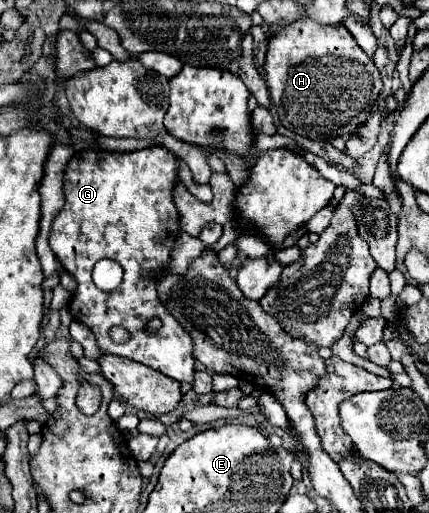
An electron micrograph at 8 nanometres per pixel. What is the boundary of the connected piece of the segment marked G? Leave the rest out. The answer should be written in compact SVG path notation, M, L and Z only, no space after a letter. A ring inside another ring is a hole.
M147 147L141 151L131 151L131 153L107 153L107 151L91 151L83 149L77 157L71 157L65 169L65 205L63 211L57 213L53 219L51 231L49 231L49 245L59 263L67 273L71 273L77 281L79 287L71 299L71 315L85 323L101 349L101 353L111 353L119 357L127 357L131 361L143 363L175 381L187 381L193 383L193 373L195 373L195 359L193 359L193 341L191 337L183 331L183 327L167 313L163 303L157 297L157 277L161 269L167 265L175 237L179 233L179 215L173 205L173 185L177 183L177 157L171 153L167 147ZM101 259L113 259L123 267L123 281L121 281L121 293L109 293L101 291L93 279L91 271L93 265ZM159 317L163 321L161 329L157 333L147 331L147 323L151 319ZM113 325L121 325L129 331L129 341L127 343L115 343L109 337L109 329Z

